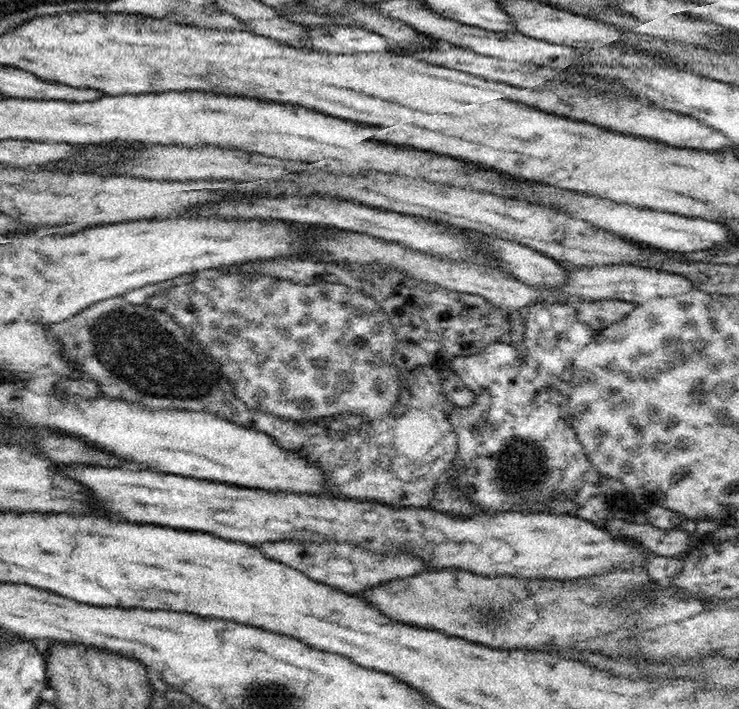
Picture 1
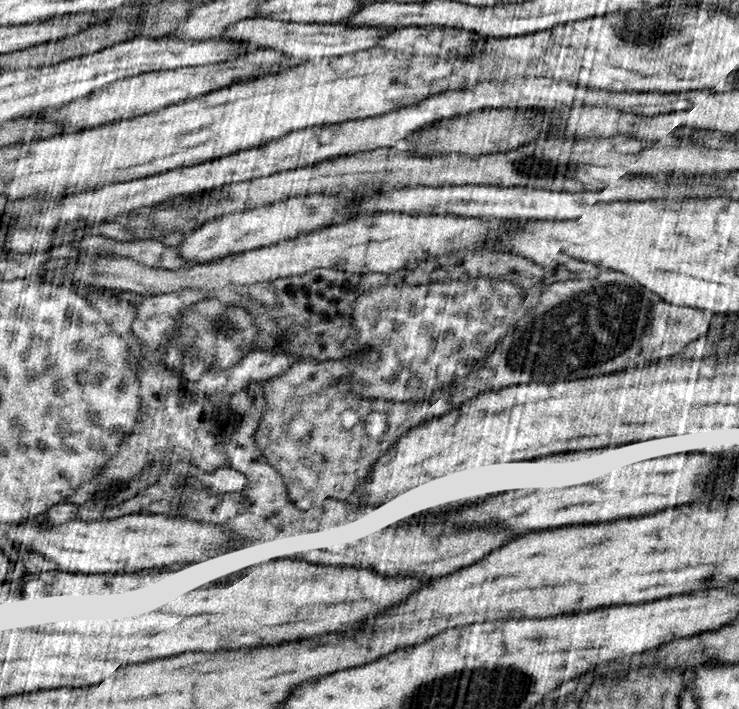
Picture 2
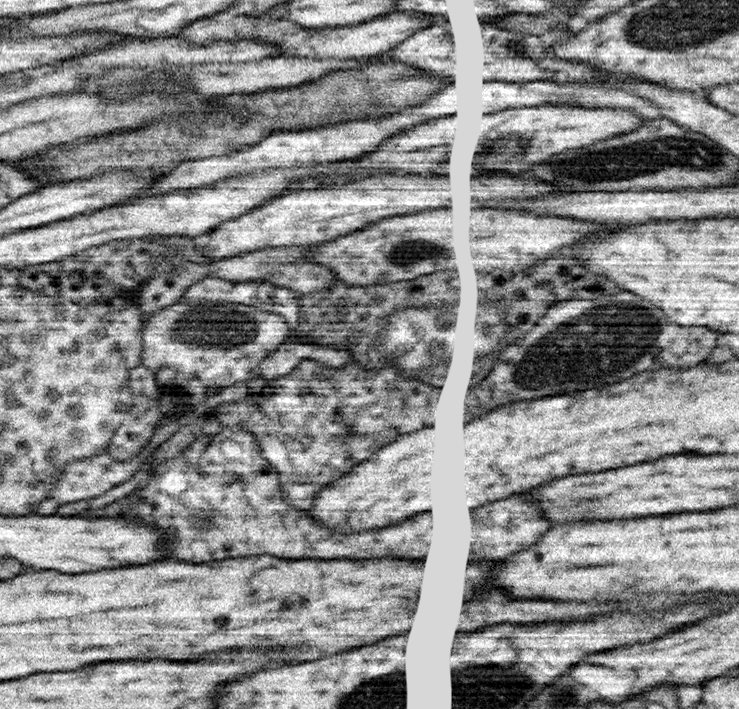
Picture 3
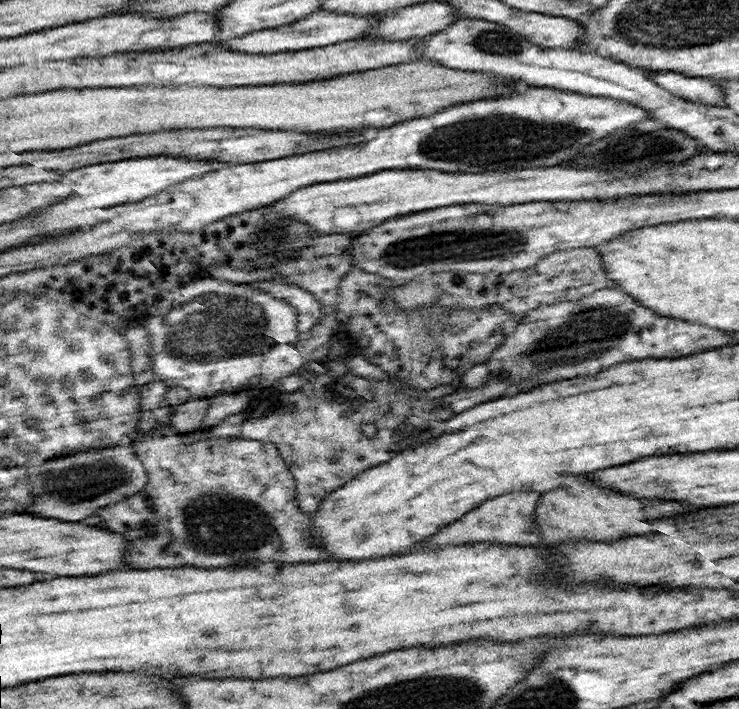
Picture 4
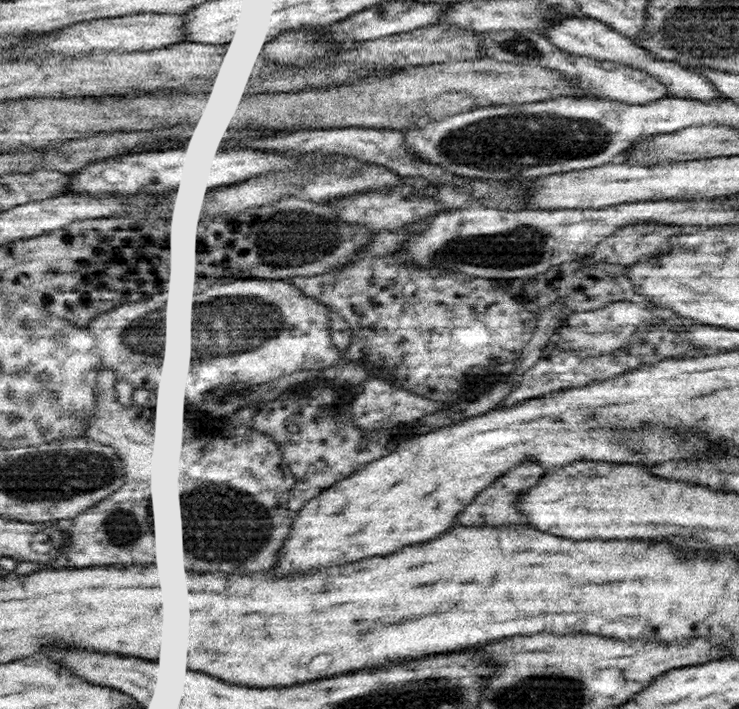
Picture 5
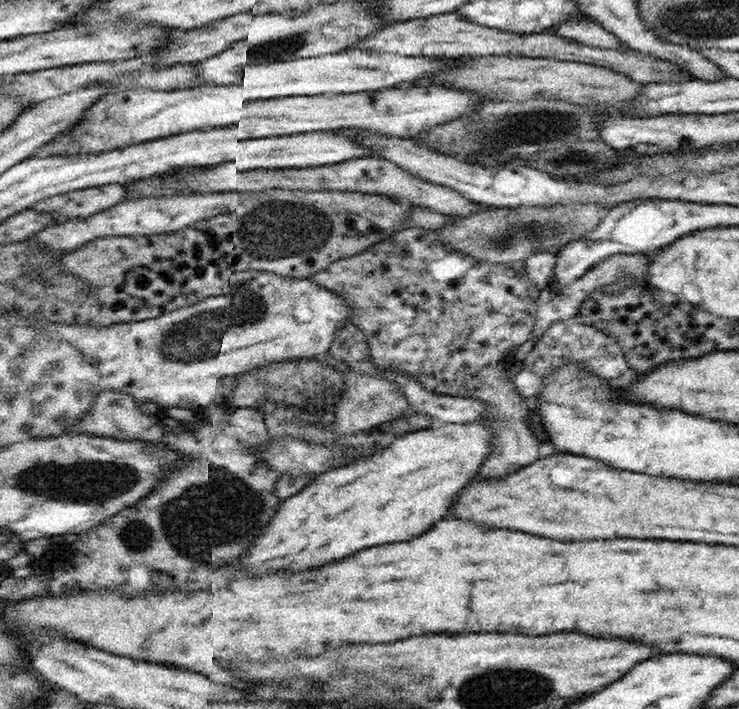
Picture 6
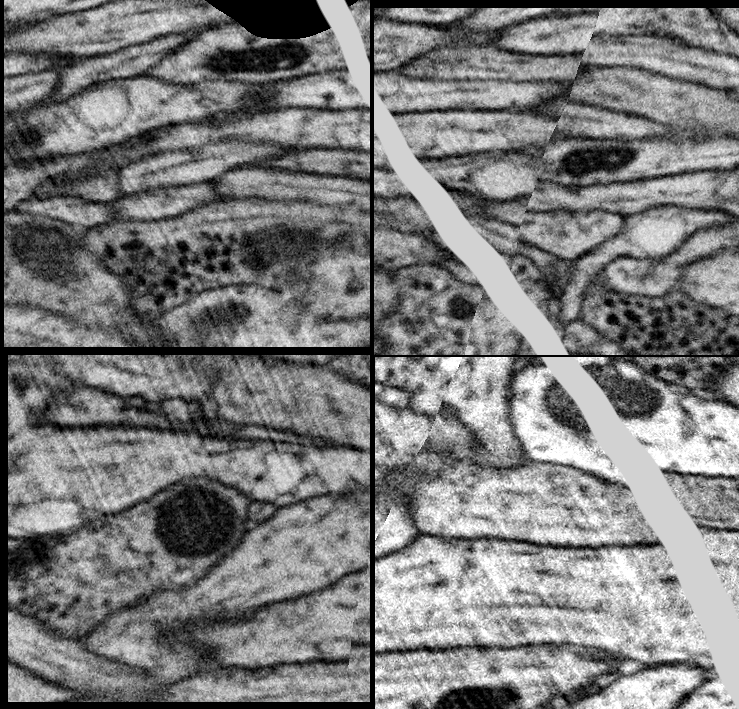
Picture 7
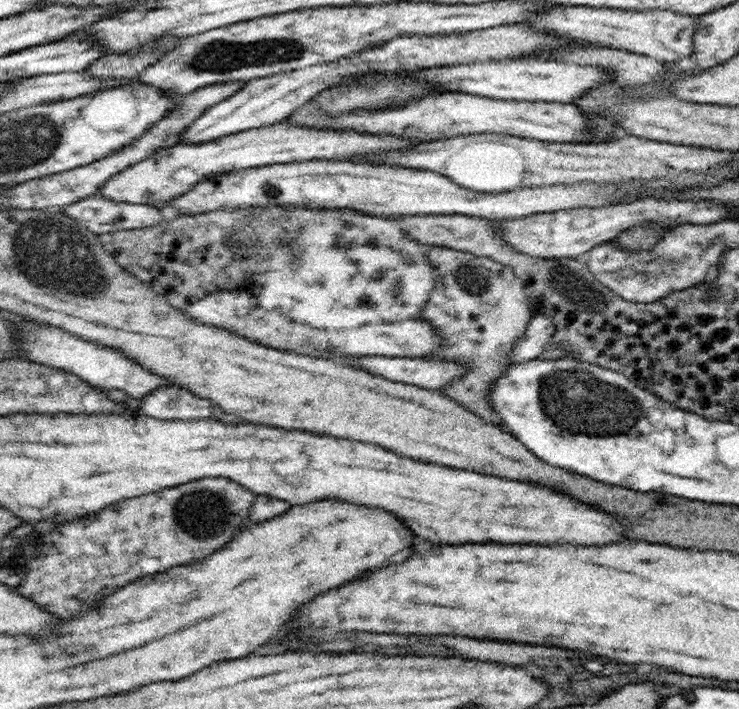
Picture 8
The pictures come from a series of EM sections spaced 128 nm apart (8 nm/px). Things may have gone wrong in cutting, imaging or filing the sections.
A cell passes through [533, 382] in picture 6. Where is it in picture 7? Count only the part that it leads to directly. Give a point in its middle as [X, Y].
[581, 338]

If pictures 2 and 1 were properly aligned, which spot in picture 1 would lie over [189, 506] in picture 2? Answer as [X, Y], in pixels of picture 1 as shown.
[527, 506]

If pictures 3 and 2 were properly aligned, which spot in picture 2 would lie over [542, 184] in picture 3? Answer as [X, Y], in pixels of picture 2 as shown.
[520, 181]

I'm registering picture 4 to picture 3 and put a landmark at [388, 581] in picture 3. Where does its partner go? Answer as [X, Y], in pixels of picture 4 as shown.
[414, 587]

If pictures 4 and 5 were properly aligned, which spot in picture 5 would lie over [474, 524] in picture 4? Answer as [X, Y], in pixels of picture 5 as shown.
[479, 513]

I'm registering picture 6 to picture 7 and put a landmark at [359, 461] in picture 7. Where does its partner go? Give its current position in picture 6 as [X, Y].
[377, 448]

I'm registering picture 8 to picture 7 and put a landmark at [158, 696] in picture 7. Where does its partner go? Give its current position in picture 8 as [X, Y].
[176, 685]

